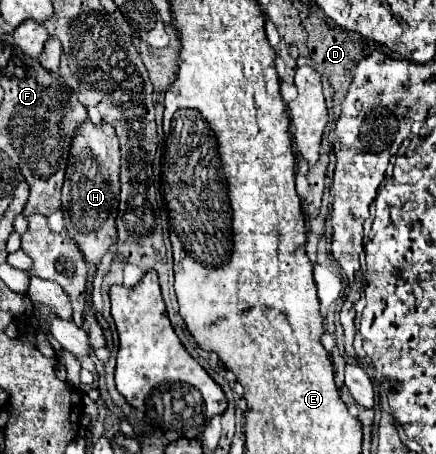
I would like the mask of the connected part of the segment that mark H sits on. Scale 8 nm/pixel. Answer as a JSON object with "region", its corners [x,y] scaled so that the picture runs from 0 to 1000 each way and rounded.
{"region":[[[197,269],[188,282],[179,282],[179,300],[165,308],[161,330],[161,361],[151,366],[151,396],[142,410],[142,467],[147,467],[147,498],[156,511],[156,524],[174,537],[174,546],[188,555],[193,577],[202,581],[202,678],[193,687],[193,718],[206,744],[206,762],[216,771],[243,762],[239,727],[220,705],[220,687],[211,678],[211,612],[220,599],[225,577],[248,555],[252,542],[266,537],[266,463],[271,463],[271,427],[275,427],[275,326],[271,304],[261,295],[261,282],[234,269],[229,278],[216,278],[211,269]]]}

